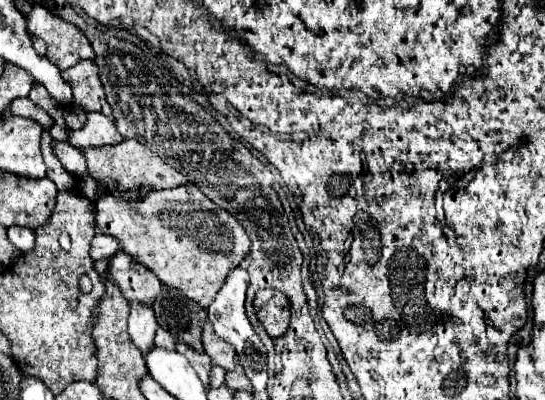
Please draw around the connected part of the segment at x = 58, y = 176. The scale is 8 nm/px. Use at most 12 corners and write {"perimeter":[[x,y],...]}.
{"perimeter":[[48,130],[42,134],[46,176],[58,190],[70,190],[74,178],[52,154]]}

